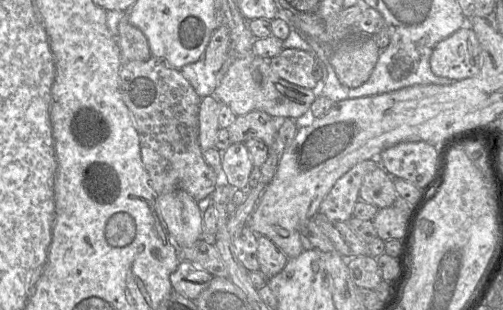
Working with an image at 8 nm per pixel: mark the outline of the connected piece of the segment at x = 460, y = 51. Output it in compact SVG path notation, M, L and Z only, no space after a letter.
M460 28L440 41L430 57L434 75L460 81L476 76L481 65L481 48L471 28Z

